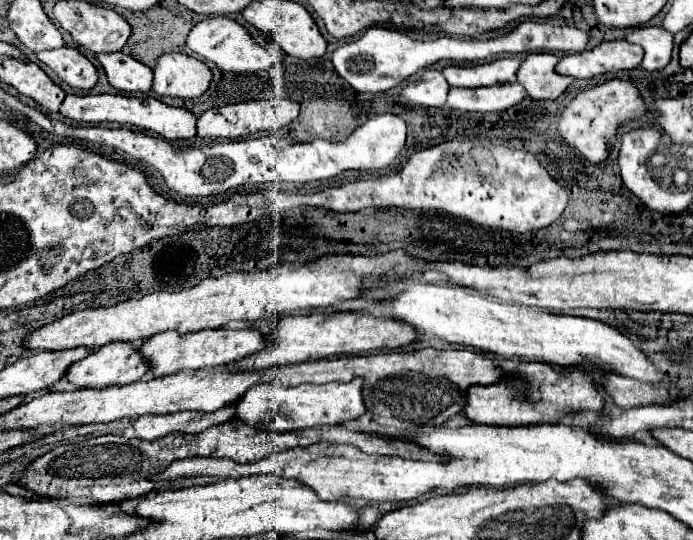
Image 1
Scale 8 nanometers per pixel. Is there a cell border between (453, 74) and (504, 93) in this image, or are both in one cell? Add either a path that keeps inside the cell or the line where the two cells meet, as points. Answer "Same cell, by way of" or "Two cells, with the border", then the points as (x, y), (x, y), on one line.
Two cells, with the border (451, 87), (464, 87), (467, 89), (490, 87), (498, 84), (516, 83), (517, 81)

